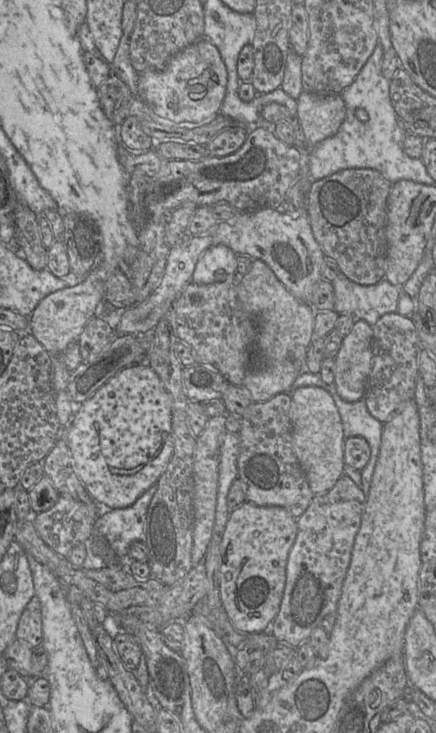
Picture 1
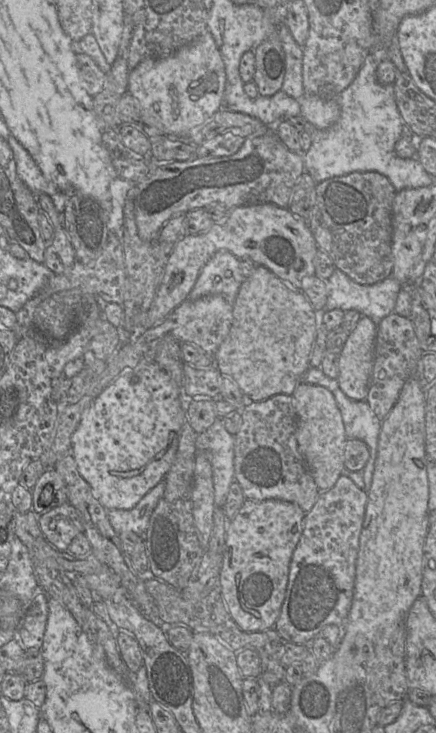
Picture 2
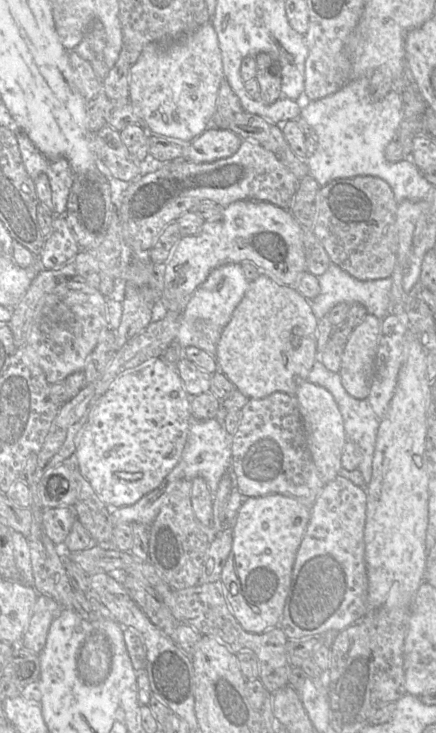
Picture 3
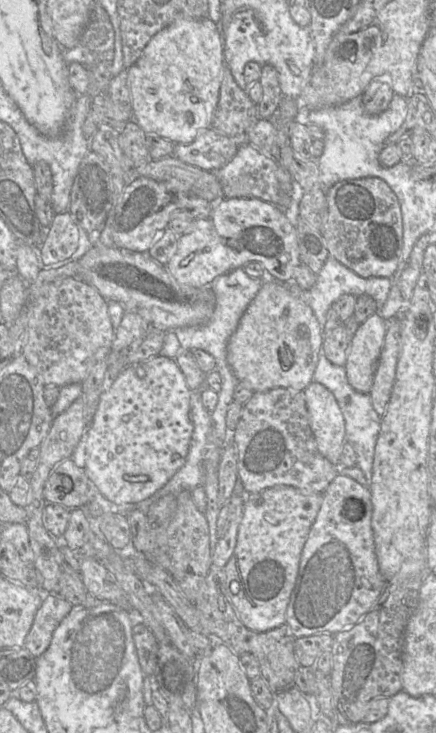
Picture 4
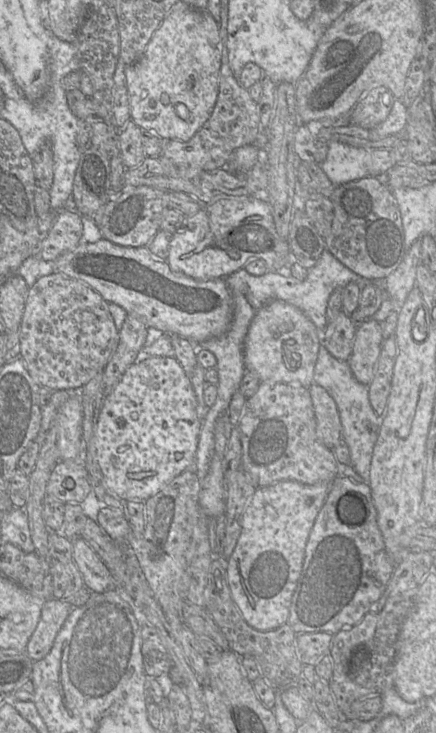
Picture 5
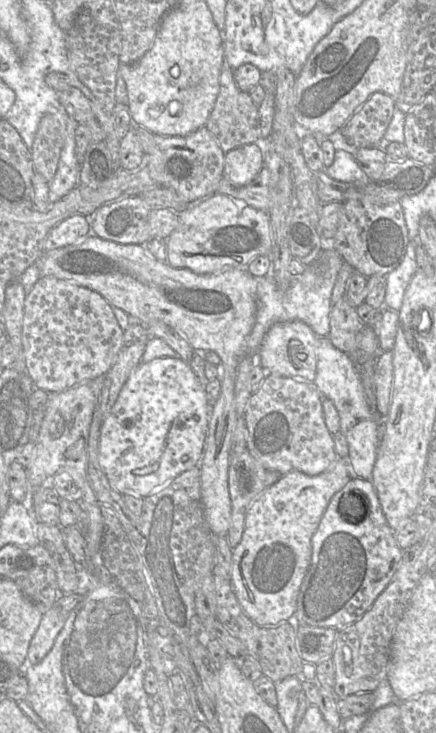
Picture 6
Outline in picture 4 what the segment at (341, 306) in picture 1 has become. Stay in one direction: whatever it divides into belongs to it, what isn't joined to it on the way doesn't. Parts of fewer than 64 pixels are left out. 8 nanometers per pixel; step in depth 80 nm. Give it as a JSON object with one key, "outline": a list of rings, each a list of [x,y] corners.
{"outline":[[[329,255],[322,269],[317,274],[315,284],[309,290],[301,289],[293,281],[285,284],[293,295],[297,296],[312,309],[322,328],[326,321],[327,311],[344,294],[352,294],[356,297],[366,294],[376,301],[379,310],[387,300],[392,286],[392,279],[386,277],[362,278]]]}

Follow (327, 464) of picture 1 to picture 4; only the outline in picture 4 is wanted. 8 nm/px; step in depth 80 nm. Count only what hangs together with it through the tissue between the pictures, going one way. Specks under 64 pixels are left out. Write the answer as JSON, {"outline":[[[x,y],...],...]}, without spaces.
{"outline":[[[312,381],[303,391],[310,427],[319,452],[331,463],[340,465],[339,459],[346,442],[343,414],[333,393],[324,385]]]}

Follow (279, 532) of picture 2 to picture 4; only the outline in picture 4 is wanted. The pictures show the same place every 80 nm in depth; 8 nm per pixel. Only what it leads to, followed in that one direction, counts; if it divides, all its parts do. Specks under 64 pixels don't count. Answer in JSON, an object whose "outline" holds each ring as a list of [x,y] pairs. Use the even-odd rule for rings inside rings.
{"outline":[[[277,485],[258,493],[246,494],[234,552],[224,567],[225,590],[240,621],[255,632],[267,632],[285,624],[286,610],[298,575],[300,557],[323,500],[321,493],[302,493],[296,488]],[[230,583],[239,583],[239,592],[230,591]]]}

